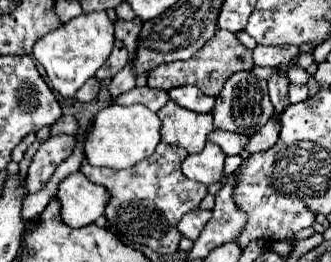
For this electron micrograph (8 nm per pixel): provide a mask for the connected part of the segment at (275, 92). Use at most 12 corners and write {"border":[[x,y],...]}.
{"border":[[275,74],[269,78],[273,118],[281,118],[289,106],[289,80]]}

